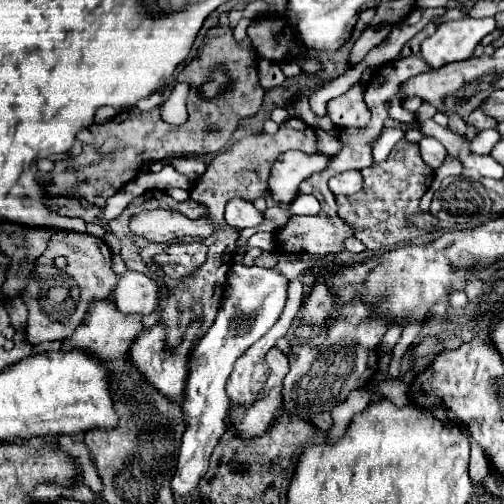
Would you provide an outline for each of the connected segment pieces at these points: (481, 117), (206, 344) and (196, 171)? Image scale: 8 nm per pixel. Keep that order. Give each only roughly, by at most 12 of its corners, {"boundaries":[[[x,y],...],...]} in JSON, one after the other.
{"boundaries":[[[482,108],[466,118],[466,124],[476,130],[496,126],[488,114]],[[232,266],[190,358],[172,478],[194,492],[224,434],[234,362],[274,326],[288,280]],[[176,158],[174,168],[190,180],[202,176],[206,164],[198,158]]]}

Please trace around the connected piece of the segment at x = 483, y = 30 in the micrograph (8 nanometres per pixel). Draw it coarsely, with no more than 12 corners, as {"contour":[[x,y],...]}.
{"contour":[[494,18],[450,20],[420,46],[432,70],[472,56]]}

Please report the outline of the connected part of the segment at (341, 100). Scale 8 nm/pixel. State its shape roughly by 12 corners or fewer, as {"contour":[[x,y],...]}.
{"contour":[[362,84],[330,100],[328,116],[340,128],[364,128],[370,110]]}

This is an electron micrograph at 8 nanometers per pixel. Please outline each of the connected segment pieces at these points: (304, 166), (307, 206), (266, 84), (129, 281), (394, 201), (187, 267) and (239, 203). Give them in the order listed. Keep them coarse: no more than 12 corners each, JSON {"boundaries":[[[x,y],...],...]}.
{"boundaries":[[[288,150],[268,180],[276,204],[288,206],[300,182],[326,170],[330,156]],[[300,194],[288,208],[292,214],[318,214],[314,196]],[[263,58],[258,63],[260,84],[265,91],[286,83],[280,66]],[[142,272],[118,280],[114,302],[124,314],[150,314],[160,286]],[[400,140],[338,216],[368,250],[444,232],[420,210],[434,170]],[[200,242],[172,244],[154,260],[172,280],[206,260]],[[242,198],[226,204],[224,218],[236,230],[254,228],[262,214]]]}

